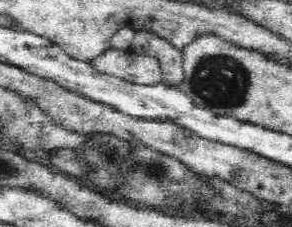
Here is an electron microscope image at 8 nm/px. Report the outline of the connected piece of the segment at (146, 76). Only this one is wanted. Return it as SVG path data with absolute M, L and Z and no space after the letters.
M111 47L104 50L100 56L92 58L88 64L101 74L141 86L164 82L160 70L161 62L155 56L137 54L129 49Z

